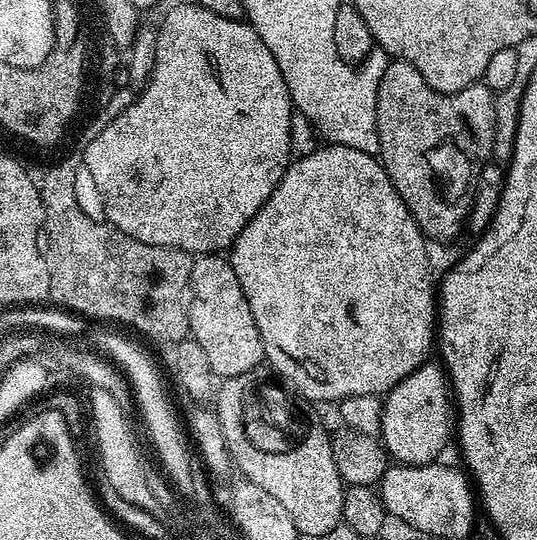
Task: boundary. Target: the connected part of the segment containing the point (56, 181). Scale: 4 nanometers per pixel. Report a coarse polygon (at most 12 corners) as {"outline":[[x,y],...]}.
{"outline":[[77,167],[39,179],[49,299],[176,345],[194,256],[77,204]]}

